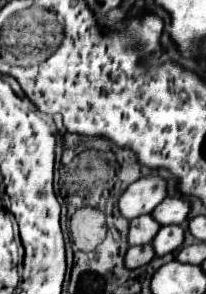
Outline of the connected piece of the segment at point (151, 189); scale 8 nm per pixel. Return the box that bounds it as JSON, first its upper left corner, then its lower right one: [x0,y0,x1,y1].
[118,177,166,219]

